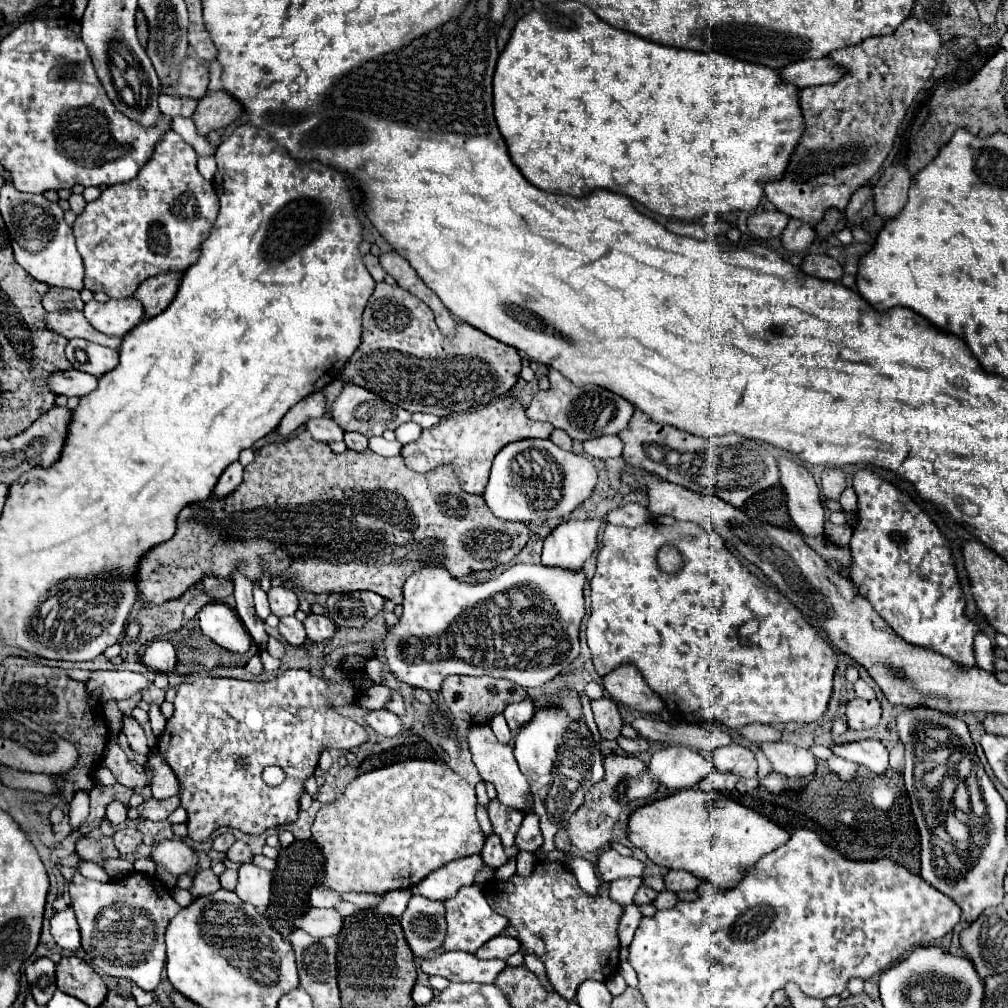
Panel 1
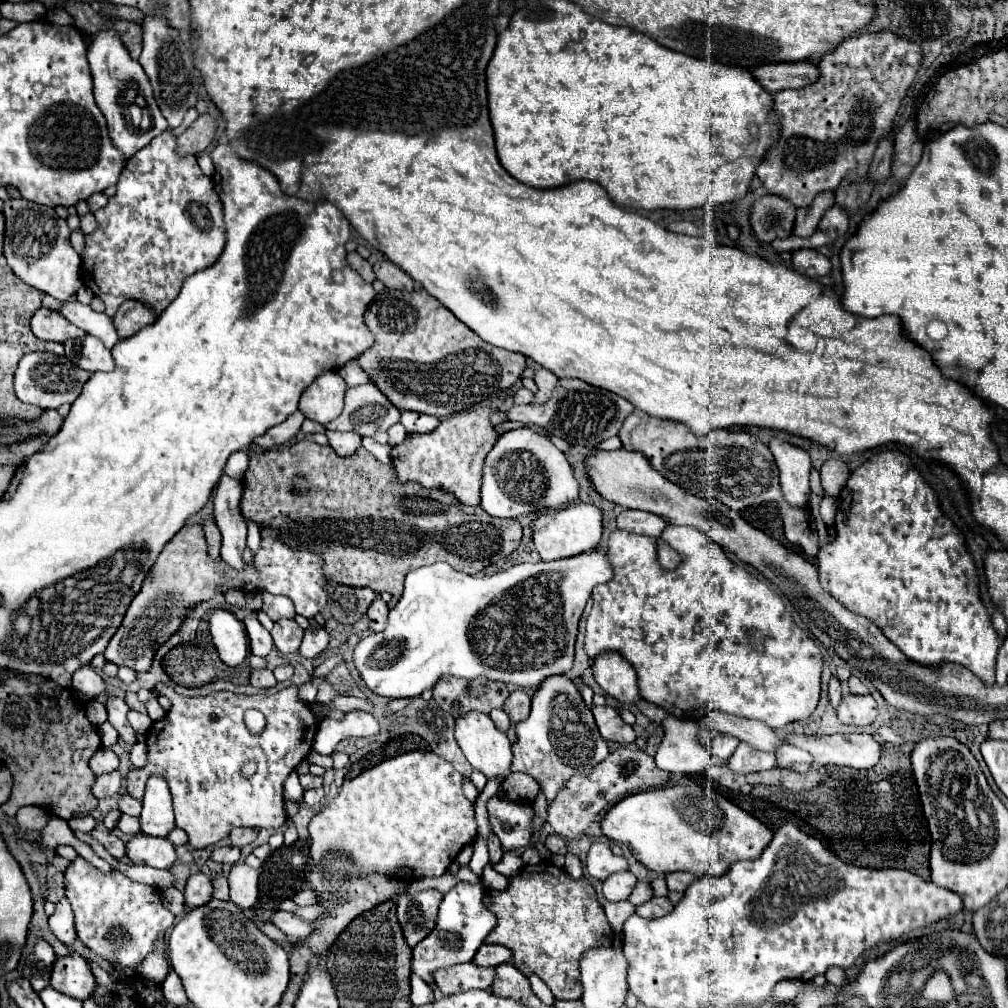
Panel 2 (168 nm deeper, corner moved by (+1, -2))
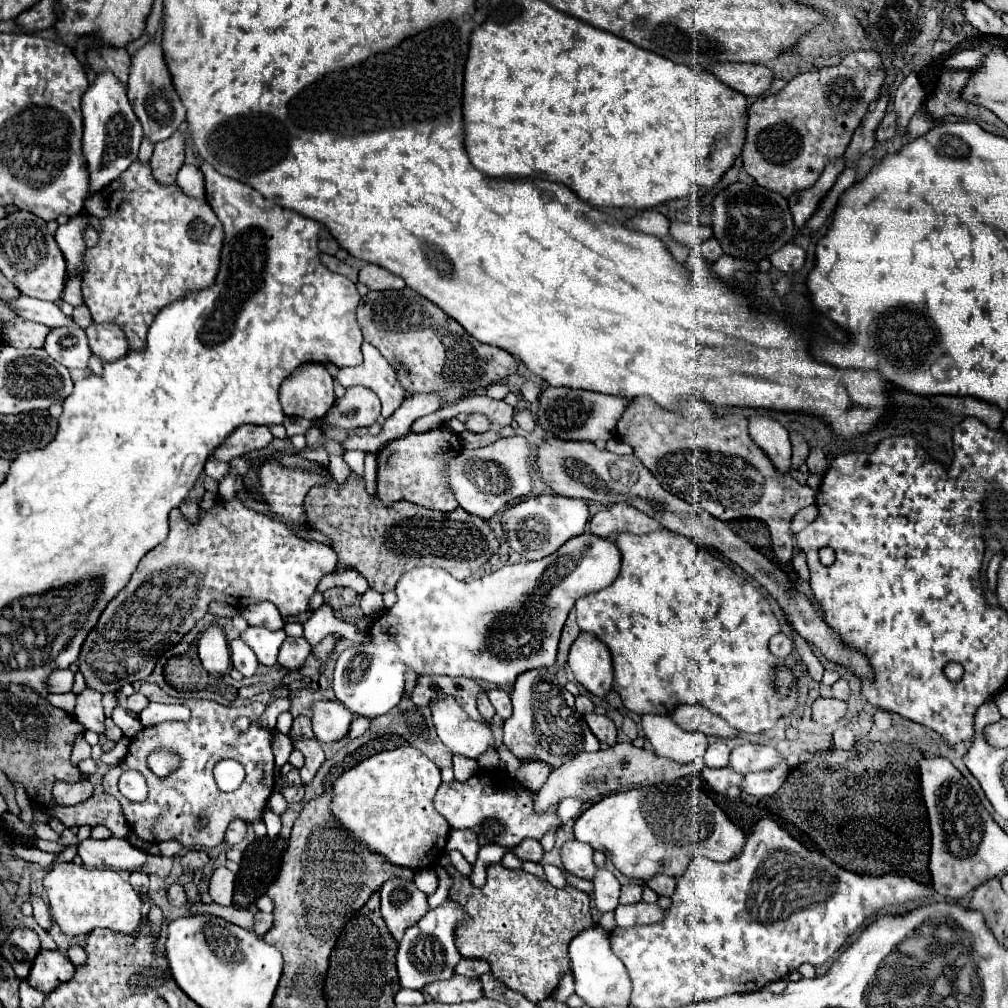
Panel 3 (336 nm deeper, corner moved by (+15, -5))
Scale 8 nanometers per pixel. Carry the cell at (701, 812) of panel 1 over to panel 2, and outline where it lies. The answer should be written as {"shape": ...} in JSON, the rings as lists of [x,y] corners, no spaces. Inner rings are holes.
{"shape":[[[700,784],[632,794],[604,816],[602,832],[610,840],[626,844],[636,860],[654,872],[684,870],[694,876],[722,876],[738,860],[756,860],[774,836],[758,818]]]}

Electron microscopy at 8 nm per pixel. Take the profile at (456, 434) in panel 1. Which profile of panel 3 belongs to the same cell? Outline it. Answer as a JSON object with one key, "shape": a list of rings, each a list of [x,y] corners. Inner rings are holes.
{"shape":[[[438,427],[426,433],[408,433],[388,443],[378,453],[378,493],[376,497],[390,507],[394,501],[410,501],[434,511],[454,511],[458,501],[446,485],[444,465],[460,453],[460,439],[448,427]]]}

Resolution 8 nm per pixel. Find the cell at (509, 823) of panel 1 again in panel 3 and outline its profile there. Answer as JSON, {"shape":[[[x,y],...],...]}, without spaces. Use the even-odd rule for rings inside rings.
{"shape":[[[482,769],[474,773],[468,781],[442,783],[434,797],[434,807],[448,819],[452,829],[472,829],[478,835],[480,845],[502,845],[516,847],[522,839],[542,839],[544,833],[560,827],[560,817],[556,807],[536,813],[534,811],[536,793],[526,789],[522,783],[506,775],[502,769]]]}

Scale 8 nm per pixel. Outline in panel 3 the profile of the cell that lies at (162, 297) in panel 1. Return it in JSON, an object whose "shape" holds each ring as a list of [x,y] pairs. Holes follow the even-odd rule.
{"shape":[[[92,323],[86,329],[88,335],[88,345],[92,355],[102,359],[104,363],[116,361],[128,353],[128,343],[118,325],[98,325]]]}

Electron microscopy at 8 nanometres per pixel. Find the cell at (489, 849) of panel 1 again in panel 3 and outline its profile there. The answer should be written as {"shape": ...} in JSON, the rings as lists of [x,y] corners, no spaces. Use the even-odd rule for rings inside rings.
{"shape":[[[454,829],[450,831],[446,849],[458,849],[466,857],[466,861],[474,865],[480,847],[476,841],[476,833],[472,833],[472,829]]]}

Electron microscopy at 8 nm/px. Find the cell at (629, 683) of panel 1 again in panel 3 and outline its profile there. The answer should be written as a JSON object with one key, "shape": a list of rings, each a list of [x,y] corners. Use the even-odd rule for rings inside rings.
{"shape":[[[580,633],[568,653],[568,665],[592,695],[604,697],[612,689],[612,659],[608,647],[590,633]]]}

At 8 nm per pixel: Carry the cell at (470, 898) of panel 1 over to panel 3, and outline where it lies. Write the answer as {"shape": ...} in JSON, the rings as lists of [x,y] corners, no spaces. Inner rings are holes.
{"shape":[[[444,901],[444,905],[440,905],[438,909],[428,911],[424,919],[418,921],[418,925],[406,929],[404,939],[400,941],[400,947],[398,947],[398,955],[396,955],[402,987],[422,991],[430,983],[442,981],[454,975],[454,967],[462,959],[454,943],[454,933],[456,933],[458,921],[464,917],[466,913],[464,909],[460,909],[460,905],[456,905],[454,901]]]}

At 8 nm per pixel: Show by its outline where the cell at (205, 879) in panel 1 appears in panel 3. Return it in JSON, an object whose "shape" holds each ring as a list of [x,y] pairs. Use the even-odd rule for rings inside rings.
{"shape":[[[174,883],[174,885],[170,885],[170,889],[168,889],[168,899],[170,899],[170,903],[174,905],[174,907],[182,907],[182,905],[186,905],[186,893],[184,893],[184,887],[182,885],[178,885],[178,883]]]}

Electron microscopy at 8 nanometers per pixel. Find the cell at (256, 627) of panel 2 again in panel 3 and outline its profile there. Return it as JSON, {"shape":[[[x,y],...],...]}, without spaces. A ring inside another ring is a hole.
{"shape":[[[240,639],[230,641],[230,655],[232,655],[234,669],[238,669],[244,677],[252,677],[256,673],[258,659],[244,641],[240,641]]]}

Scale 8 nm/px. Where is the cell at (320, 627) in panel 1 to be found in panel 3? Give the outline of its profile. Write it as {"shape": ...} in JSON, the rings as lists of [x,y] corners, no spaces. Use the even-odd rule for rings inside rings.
{"shape":[[[286,637],[278,653],[278,665],[286,671],[298,671],[304,667],[310,655],[310,643],[304,637]]]}

